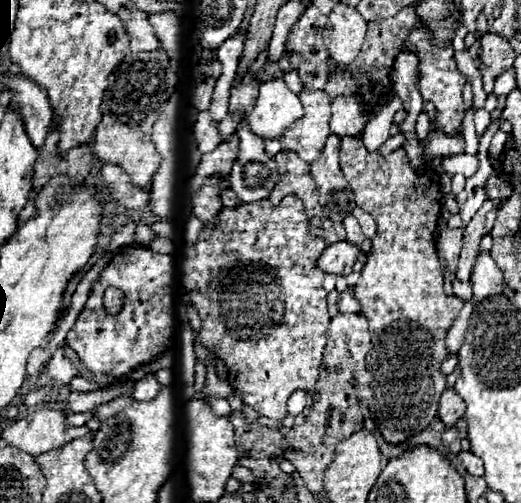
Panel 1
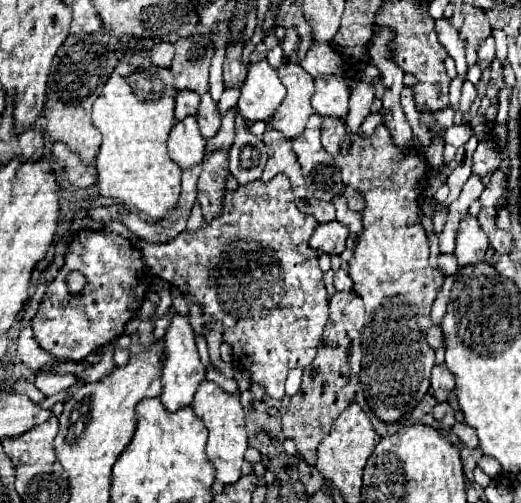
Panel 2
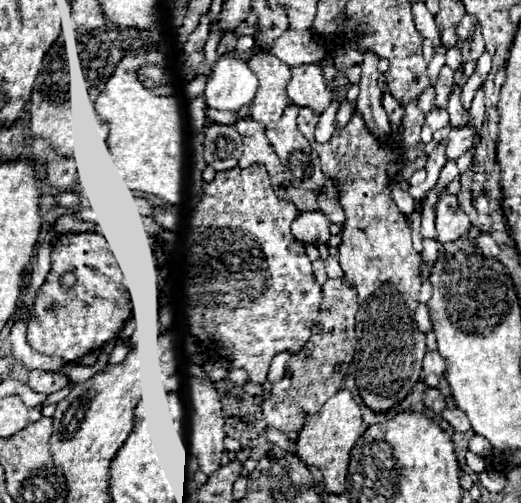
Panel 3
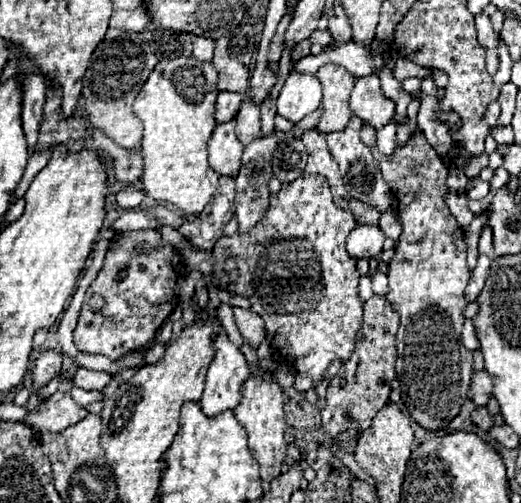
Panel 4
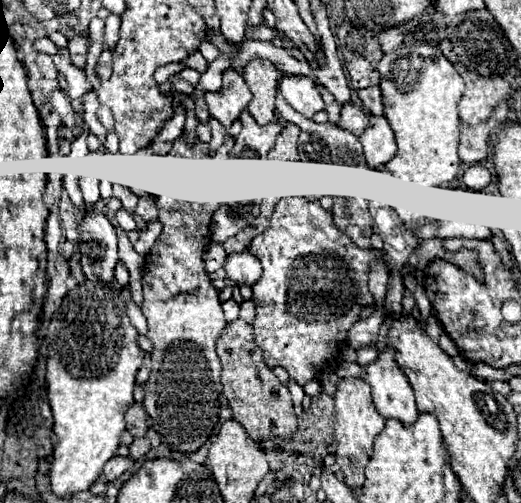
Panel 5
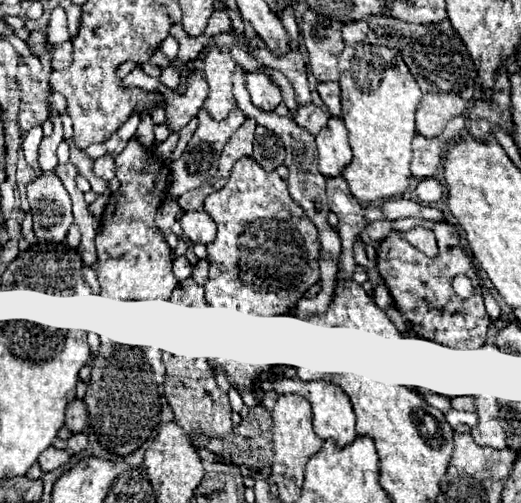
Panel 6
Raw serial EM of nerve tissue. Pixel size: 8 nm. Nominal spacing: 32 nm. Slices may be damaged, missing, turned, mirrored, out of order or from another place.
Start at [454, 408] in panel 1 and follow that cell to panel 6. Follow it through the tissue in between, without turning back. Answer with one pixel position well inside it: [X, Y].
[75, 414]

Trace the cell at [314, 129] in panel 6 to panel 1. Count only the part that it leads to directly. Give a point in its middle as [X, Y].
[205, 131]

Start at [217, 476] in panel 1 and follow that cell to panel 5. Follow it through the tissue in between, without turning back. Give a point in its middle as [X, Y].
[357, 422]

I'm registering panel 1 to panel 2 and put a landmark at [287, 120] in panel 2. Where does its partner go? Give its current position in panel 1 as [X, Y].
[305, 143]

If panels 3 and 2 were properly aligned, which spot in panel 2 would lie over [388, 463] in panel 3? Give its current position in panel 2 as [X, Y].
[400, 479]

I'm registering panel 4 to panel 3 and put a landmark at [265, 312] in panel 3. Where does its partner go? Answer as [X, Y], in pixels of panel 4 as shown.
[320, 322]

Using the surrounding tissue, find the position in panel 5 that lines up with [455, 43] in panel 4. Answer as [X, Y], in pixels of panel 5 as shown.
[142, 40]

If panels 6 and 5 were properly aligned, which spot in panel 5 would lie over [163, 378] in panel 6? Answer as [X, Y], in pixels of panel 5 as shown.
[221, 376]

